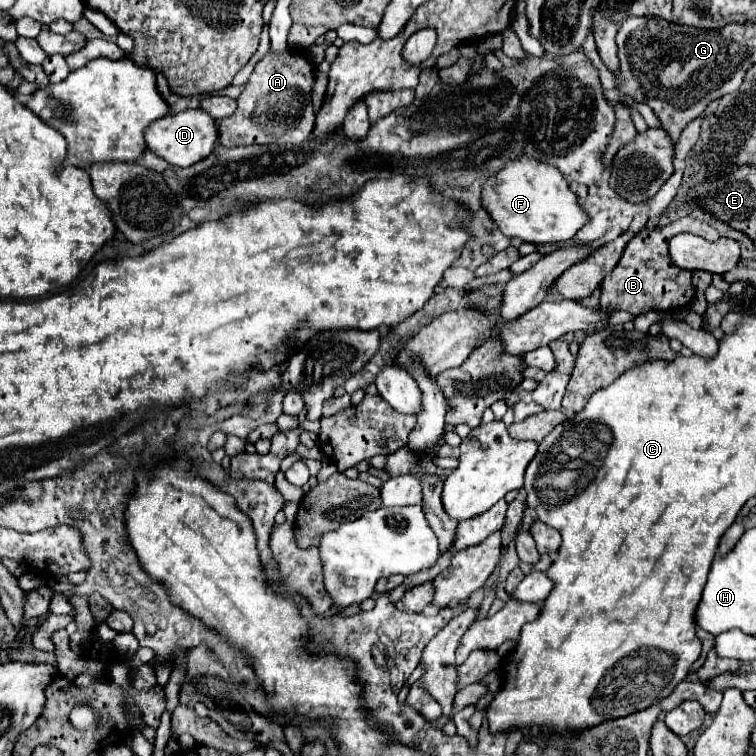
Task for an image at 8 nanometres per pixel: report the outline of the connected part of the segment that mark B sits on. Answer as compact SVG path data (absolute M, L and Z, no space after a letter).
M679 218L667 226L661 228L643 228L637 232L629 244L623 250L623 256L619 264L613 268L613 272L601 282L601 308L603 310L625 310L633 316L645 314L649 310L671 310L677 306L691 304L695 296L695 288L691 284L691 272L677 268L669 254L667 246L673 236L679 232L689 232L689 234L701 234L707 240L719 240L721 234L707 222L697 220L697 218Z

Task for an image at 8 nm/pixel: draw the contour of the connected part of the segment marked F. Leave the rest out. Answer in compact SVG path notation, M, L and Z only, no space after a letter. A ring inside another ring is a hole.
M517 158L515 162L509 162L493 178L493 182L489 180L483 188L483 206L493 214L493 220L505 236L520 238L531 244L567 242L589 222L577 194L571 192L561 172L531 158Z

